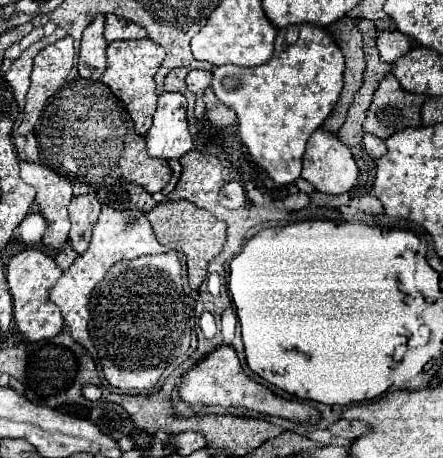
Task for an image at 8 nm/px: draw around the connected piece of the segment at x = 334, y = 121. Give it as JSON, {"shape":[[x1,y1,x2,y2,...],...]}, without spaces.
{"shape":[[351,17,337,19,335,23,325,27,327,33,333,37,333,41,339,45,339,49,345,55,345,75,343,75,343,91,341,97,331,111,331,115,325,119,323,127,327,133,337,133,347,117,347,109,353,101,355,91,359,91,363,83,363,71,365,71,365,59,363,59,363,47,361,47,361,33,357,29,357,21]]}

